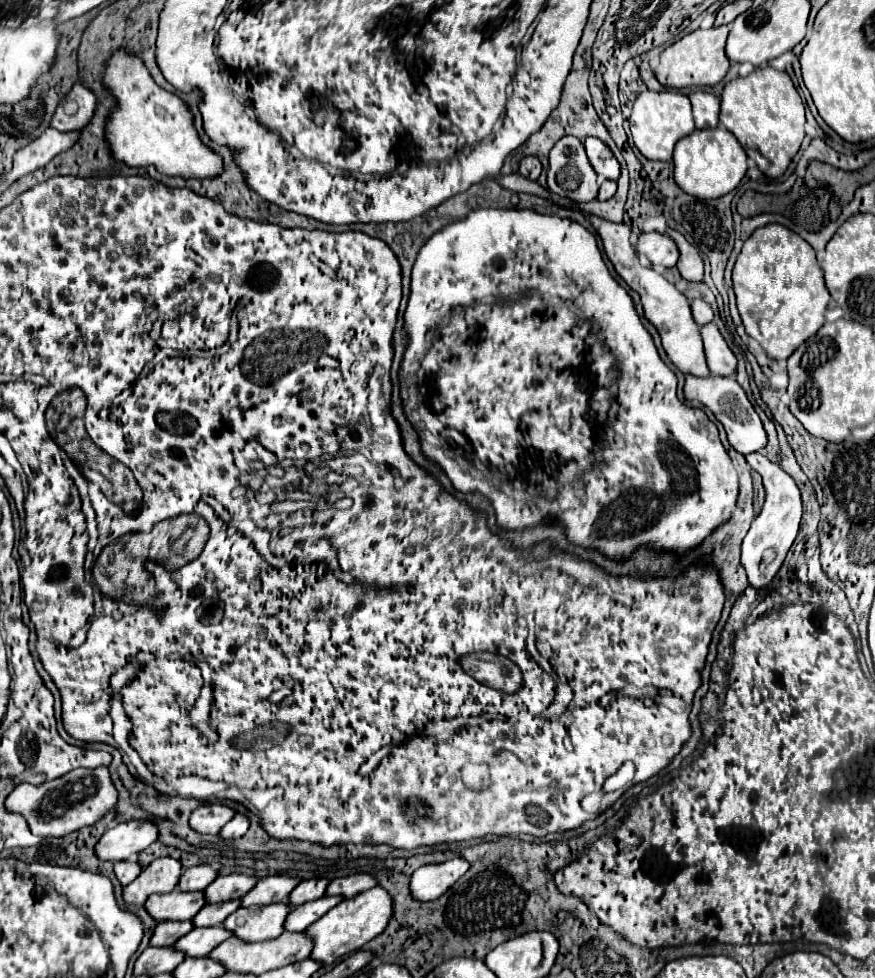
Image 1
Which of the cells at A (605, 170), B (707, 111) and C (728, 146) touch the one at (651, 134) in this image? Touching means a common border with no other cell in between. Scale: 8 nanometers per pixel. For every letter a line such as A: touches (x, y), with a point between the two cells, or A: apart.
A: apart
B: touches (691, 111)
C: touches (677, 141)

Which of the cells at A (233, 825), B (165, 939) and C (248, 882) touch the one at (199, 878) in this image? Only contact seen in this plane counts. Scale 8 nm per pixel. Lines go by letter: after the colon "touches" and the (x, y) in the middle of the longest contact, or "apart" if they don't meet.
A: apart
B: apart
C: touches (210, 882)

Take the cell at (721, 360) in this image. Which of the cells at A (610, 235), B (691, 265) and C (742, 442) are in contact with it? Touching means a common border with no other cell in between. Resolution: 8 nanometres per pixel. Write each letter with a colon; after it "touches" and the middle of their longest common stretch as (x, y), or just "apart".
A: touches (703, 350)
B: apart
C: touches (721, 375)

